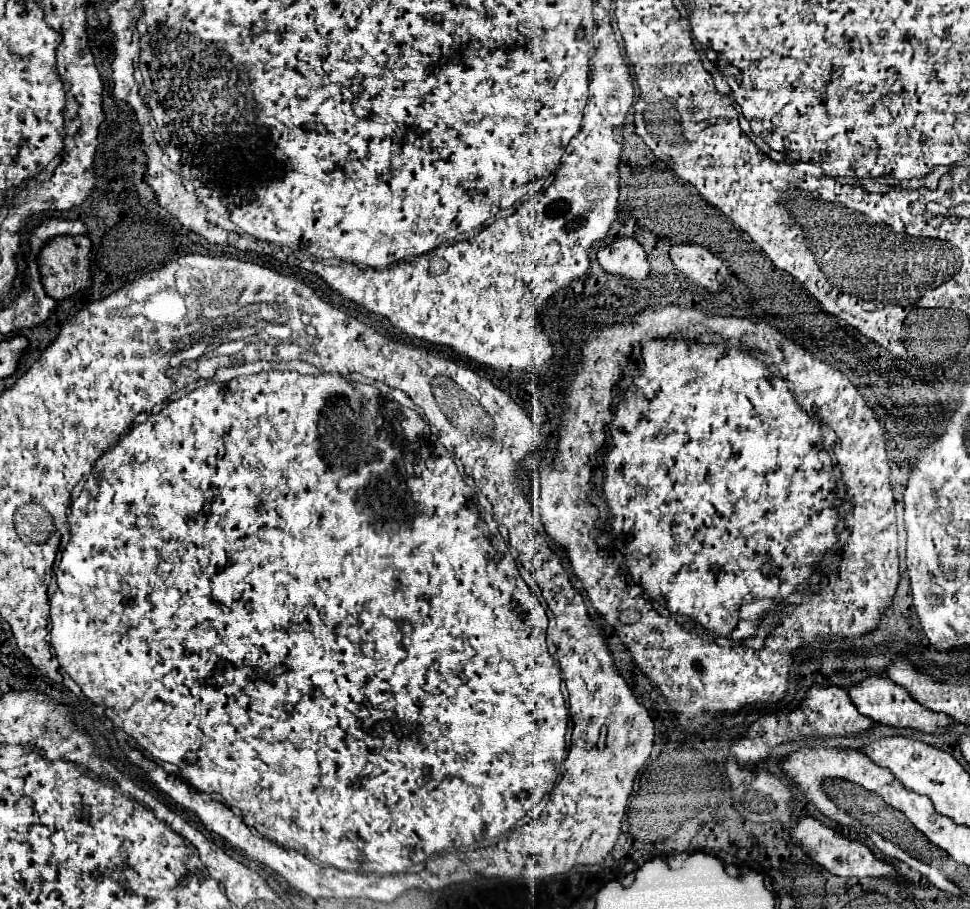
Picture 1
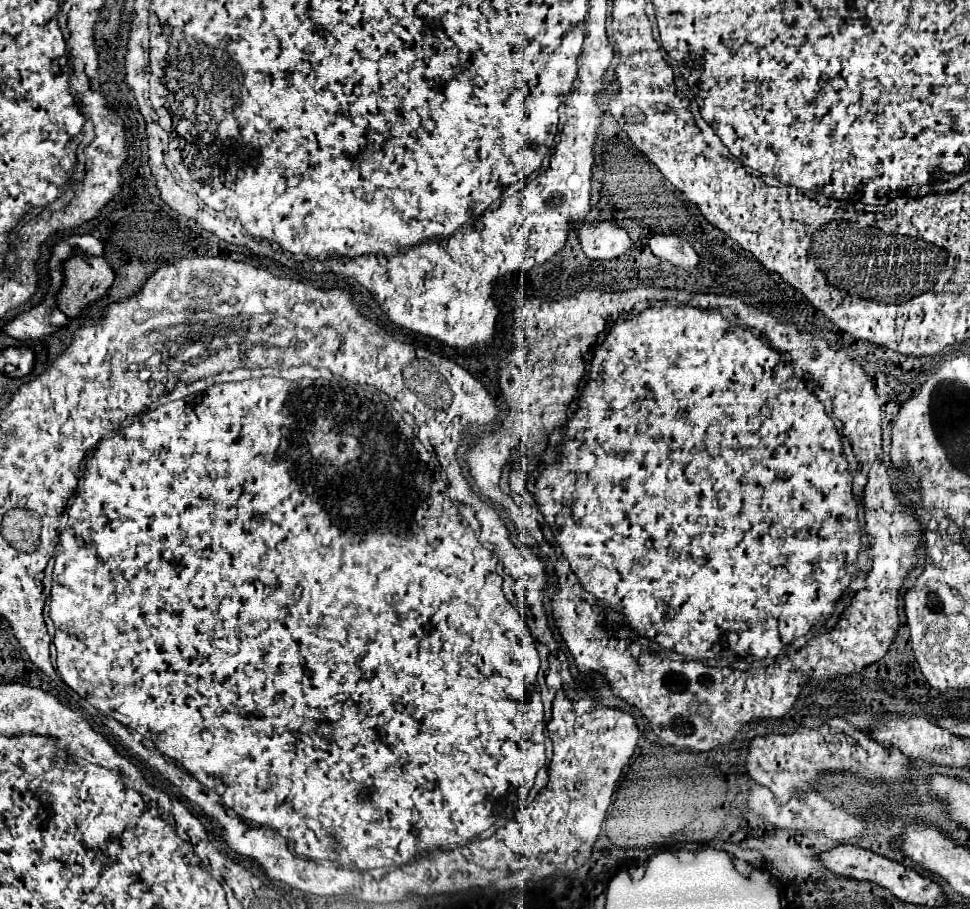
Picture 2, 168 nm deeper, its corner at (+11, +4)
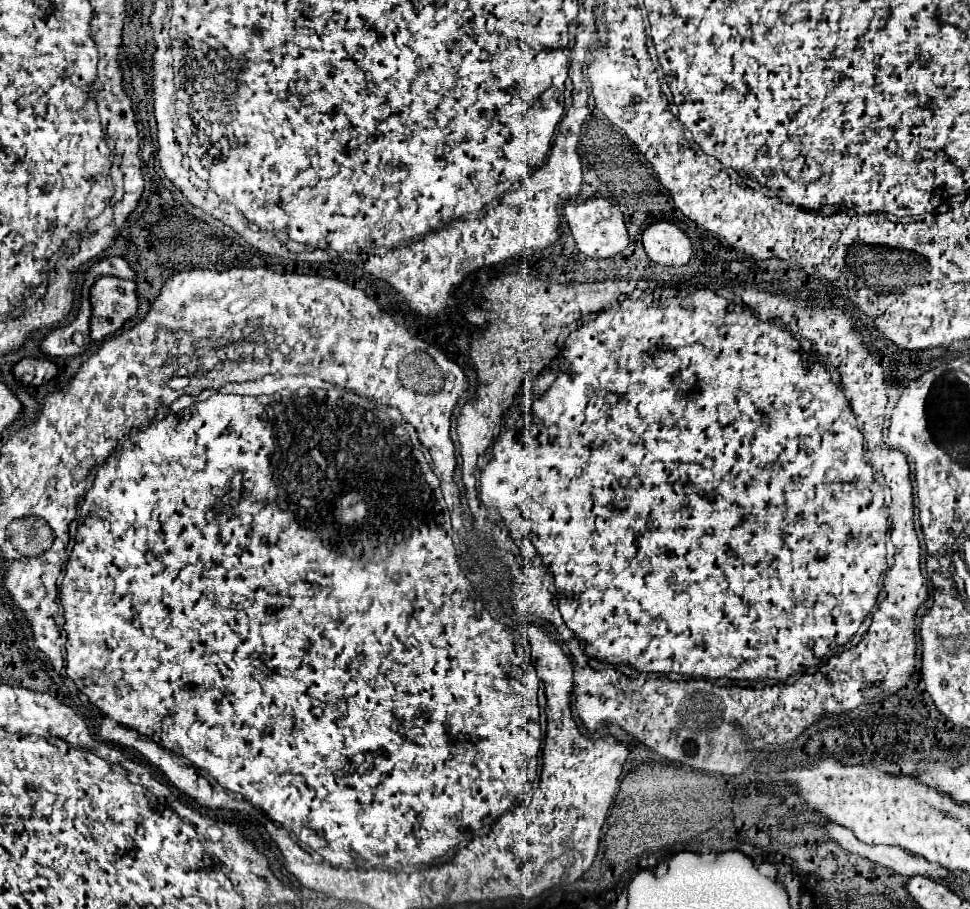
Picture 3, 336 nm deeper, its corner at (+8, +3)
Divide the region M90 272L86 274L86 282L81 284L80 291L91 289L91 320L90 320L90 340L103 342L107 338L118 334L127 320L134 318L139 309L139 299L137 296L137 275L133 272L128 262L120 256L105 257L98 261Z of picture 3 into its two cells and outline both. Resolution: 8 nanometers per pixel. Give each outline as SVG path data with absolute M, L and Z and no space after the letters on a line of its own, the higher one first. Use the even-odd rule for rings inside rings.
M120 256L105 257L89 269L90 272L86 274L86 282L79 286L81 292L88 288L91 289L95 282L104 275L115 276L123 280L137 280L136 272L133 272L128 262Z
M101 276L92 286L90 292L91 320L90 320L90 340L103 342L107 338L118 334L127 320L134 318L139 309L139 299L137 296L137 282L123 280L115 276Z

